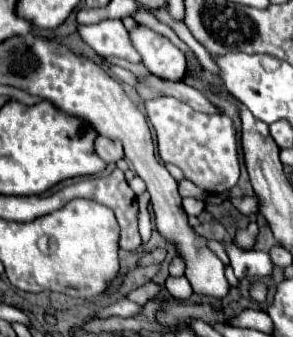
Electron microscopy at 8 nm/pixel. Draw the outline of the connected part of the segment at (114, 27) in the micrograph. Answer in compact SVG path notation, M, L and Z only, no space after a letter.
M103 20L91 26L79 26L79 34L99 56L125 58L129 62L141 62L137 50L129 42L129 32L121 20Z

